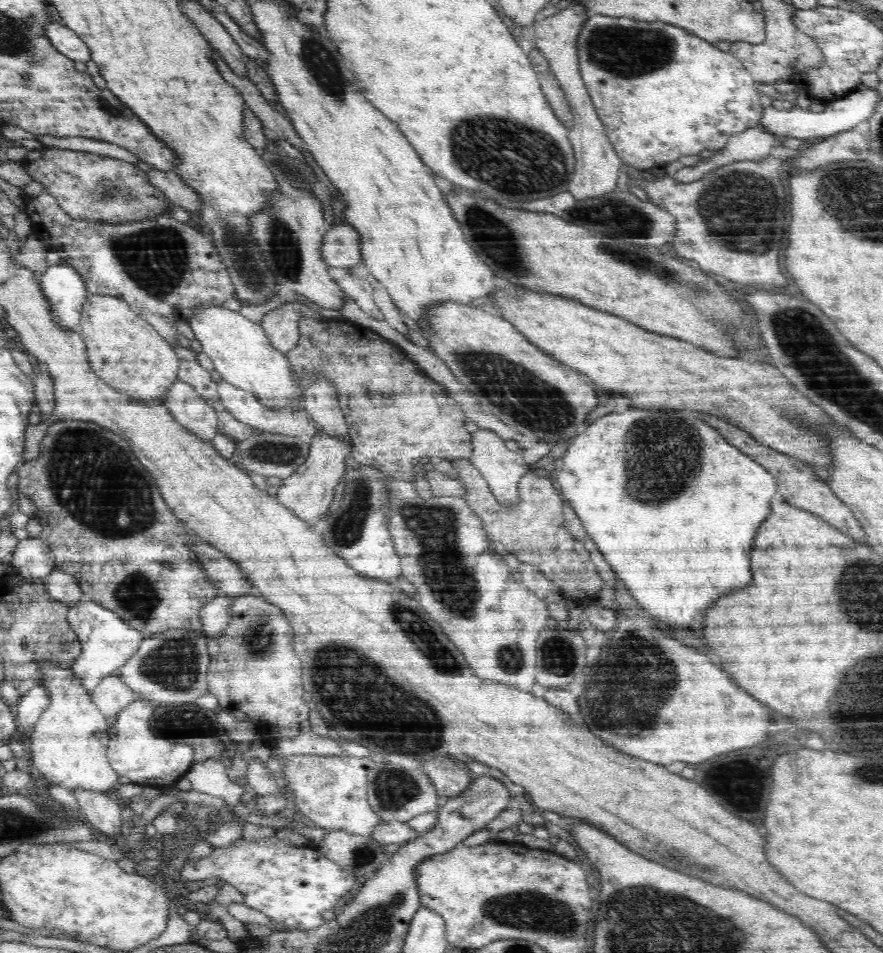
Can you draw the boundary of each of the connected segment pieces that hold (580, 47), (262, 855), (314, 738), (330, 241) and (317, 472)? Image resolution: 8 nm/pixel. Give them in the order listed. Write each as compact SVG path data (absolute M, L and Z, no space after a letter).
M601 14L590 15L590 18L582 25L577 38L577 51L580 54L581 77L595 106L597 115L600 117L606 135L614 145L617 155L623 164L630 167L645 170L654 166L662 167L682 158L698 154L702 150L720 151L724 148L730 137L737 133L745 132L759 124L763 115L763 108L760 105L760 93L756 89L755 80L744 68L744 65L729 52L722 52L716 45L702 40L700 37L686 32L683 28L662 22L639 21L632 17L612 17Z
M262 838L262 840L239 840L224 848L212 847L207 856L186 861L181 879L202 882L216 878L230 884L244 894L243 903L260 910L288 928L318 928L322 914L336 908L340 900L354 890L358 880L350 872L340 868L315 848L292 846L286 840Z
M312 731L295 736L293 739L282 739L276 744L277 752L281 756L372 756L364 746L350 742L340 737L339 741L328 737L319 737Z
M332 225L322 238L322 259L334 268L354 268L362 264L360 238L352 225Z
M324 432L315 434L309 445L306 463L298 468L296 474L284 479L282 486L278 488L276 498L280 504L306 522L306 525L317 528L333 503L334 488L338 486L347 472L345 462L346 458L351 456L353 446L351 440L330 436Z

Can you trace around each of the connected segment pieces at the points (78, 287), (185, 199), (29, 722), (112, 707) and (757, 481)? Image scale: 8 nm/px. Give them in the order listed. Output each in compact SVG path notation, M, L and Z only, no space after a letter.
M61 262L44 270L38 281L50 303L50 315L54 315L55 324L63 330L77 330L82 306L90 293L82 275L70 263Z
M158 169L150 170L148 179L152 184L160 188L169 201L176 206L181 206L186 211L201 209L203 205L199 192L192 190L173 170L161 171Z
M41 683L34 688L30 688L25 695L21 695L20 702L16 706L18 736L30 735L28 732L38 722L40 715L48 705L49 694L46 687Z
M117 669L112 672L112 675L102 678L98 686L91 692L92 701L109 720L122 712L122 708L126 708L128 704L141 698L138 692L134 692L124 684L119 674L120 670Z
M630 408L626 412L609 413L596 419L590 428L586 428L586 432L578 433L578 436L573 438L563 455L562 462L564 463L562 470L556 473L555 489L578 515L589 538L610 565L615 579L621 580L622 584L626 584L626 588L630 588L630 592L634 592L634 600L638 600L638 604L642 604L642 610L648 616L654 616L654 620L658 620L662 628L688 630L696 622L696 616L704 614L704 610L710 608L710 604L718 600L718 596L724 596L726 592L734 592L738 588L746 588L746 584L750 584L752 580L750 548L754 546L758 524L762 524L762 520L770 516L770 502L777 498L777 481L766 468L758 465L758 462L743 451L734 448L716 428L704 426L704 422L694 414L694 411Z

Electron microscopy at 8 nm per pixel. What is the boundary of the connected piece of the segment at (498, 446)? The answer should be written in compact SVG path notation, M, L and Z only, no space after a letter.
M476 429L472 434L472 440L474 452L469 459L470 463L484 477L500 505L516 504L518 502L518 484L522 480L522 476L526 476L526 472L529 471L529 466L525 464L521 454L510 451L504 445L505 440L490 429Z

